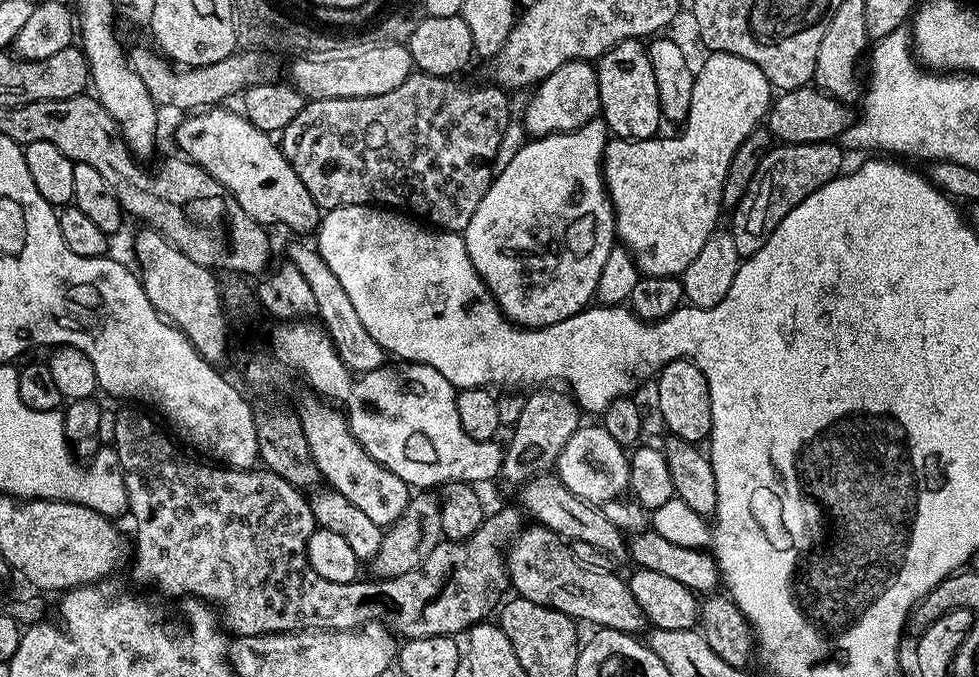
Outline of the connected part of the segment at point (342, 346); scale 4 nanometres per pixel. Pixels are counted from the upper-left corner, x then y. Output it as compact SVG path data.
M296 242L289 246L287 259L289 263L297 266L306 282L310 285L310 290L314 293L317 317L321 322L325 332L331 339L335 355L342 358L342 362L354 374L372 372L385 365L386 353L384 348L374 342L370 337L370 332L363 326L362 320L355 313L355 307L351 305L350 298L347 297L346 290L342 282L338 281L330 266L326 265L319 251L313 245Z

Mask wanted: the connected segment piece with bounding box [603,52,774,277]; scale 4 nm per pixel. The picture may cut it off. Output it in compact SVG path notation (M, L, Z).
M714 52L705 55L705 57L704 65L701 68L697 67L694 72L696 81L694 82L692 108L688 112L686 123L680 128L682 129L680 136L661 135L659 138L650 140L612 138L604 146L604 184L608 187L608 197L612 199L612 210L616 214L616 234L619 243L631 252L632 257L636 260L636 265L645 276L679 277L690 266L690 262L694 262L694 258L698 258L698 250L702 250L702 246L706 246L712 233L717 231L719 224L716 223L720 220L720 212L722 213L724 203L722 190L726 182L726 174L730 170L730 162L738 154L742 142L746 142L746 138L755 128L761 127L762 121L773 106L774 89L772 83L766 78L766 74L762 74L762 70L758 70L758 66L754 66L754 62L725 52Z

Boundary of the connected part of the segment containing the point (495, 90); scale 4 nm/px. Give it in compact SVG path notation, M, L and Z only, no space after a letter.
M416 70L406 78L406 82L402 82L402 86L390 90L387 94L374 94L366 98L308 100L304 108L298 110L294 122L290 122L290 126L284 128L278 140L280 149L283 150L284 157L290 162L294 174L298 174L298 178L302 178L302 186L306 186L306 190L310 190L310 198L314 198L314 202L321 210L354 206L355 204L371 204L383 206L389 210L403 210L445 232L463 233L470 218L474 218L474 210L478 210L478 202L482 202L486 190L492 185L498 146L502 142L504 131L508 129L510 113L508 113L509 93L505 89L499 86L471 88L470 85L459 84L458 81L459 79L456 78L431 76L428 72Z

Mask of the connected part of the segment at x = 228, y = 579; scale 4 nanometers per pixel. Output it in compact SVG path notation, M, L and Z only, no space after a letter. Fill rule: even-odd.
M138 408L134 410L121 410L116 412L115 418L115 440L112 443L119 456L120 469L123 471L123 481L126 482L129 515L133 516L136 522L136 544L134 540L134 554L137 560L144 564L144 582L148 586L157 588L157 593L168 598L179 598L182 596L195 596L205 602L211 602L218 606L223 613L222 624L229 635L233 637L270 635L275 632L300 632L308 629L328 629L330 631L350 631L363 627L365 624L379 622L392 630L397 637L413 640L414 638L434 638L435 636L459 637L465 630L473 628L475 624L487 621L488 616L499 609L502 601L509 595L510 581L508 579L508 561L505 549L511 545L512 541L520 535L525 527L525 513L519 507L500 508L496 513L485 515L480 528L474 533L466 543L459 540L442 539L440 544L434 546L433 550L424 562L419 571L400 574L398 577L388 579L377 579L376 588L360 588L356 584L339 584L338 582L326 582L318 574L314 574L314 566L310 566L308 561L308 543L310 534L316 531L318 525L309 497L301 489L294 487L286 478L267 470L253 470L250 468L229 468L221 466L216 462L203 464L200 460L195 460L192 456L187 456L151 418L142 413Z

